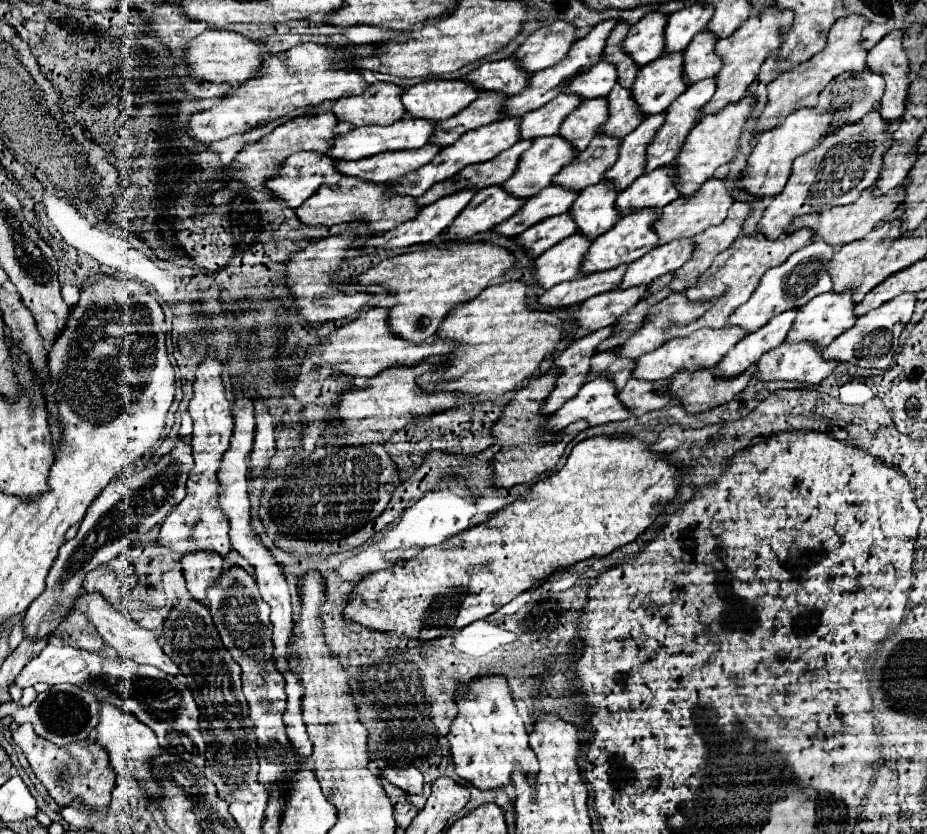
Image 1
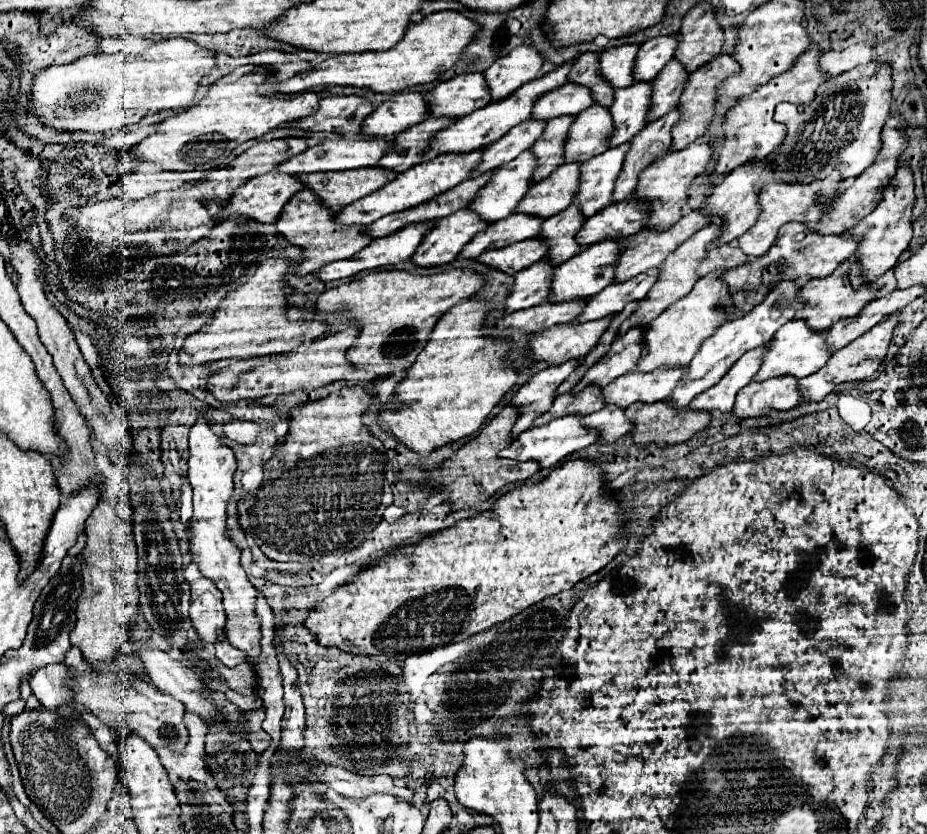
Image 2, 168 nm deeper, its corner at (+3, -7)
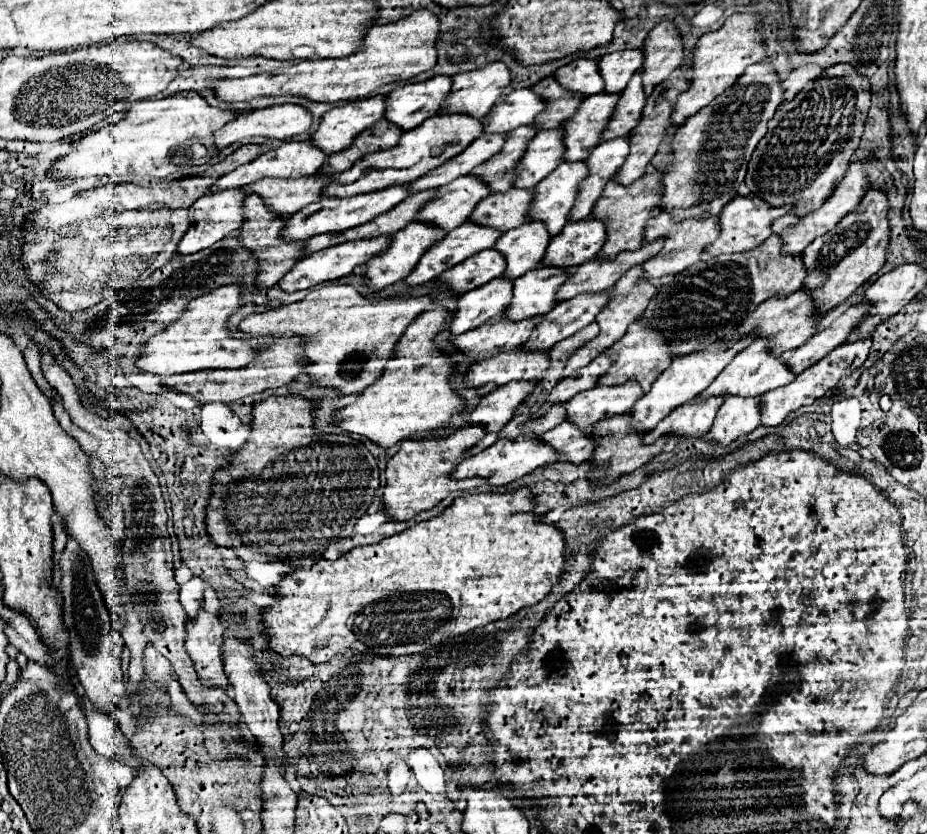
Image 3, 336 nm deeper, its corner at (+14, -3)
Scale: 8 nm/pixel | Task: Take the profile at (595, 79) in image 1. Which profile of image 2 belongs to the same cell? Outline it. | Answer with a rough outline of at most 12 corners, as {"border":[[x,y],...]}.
{"border":[[564,83],[536,99],[530,119],[578,115],[590,105],[586,87]]}

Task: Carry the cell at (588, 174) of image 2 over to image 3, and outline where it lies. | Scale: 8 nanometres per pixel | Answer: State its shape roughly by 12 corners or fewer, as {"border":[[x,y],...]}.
{"border":[[587,161],[561,163],[537,185],[533,219],[557,235],[569,221]]}

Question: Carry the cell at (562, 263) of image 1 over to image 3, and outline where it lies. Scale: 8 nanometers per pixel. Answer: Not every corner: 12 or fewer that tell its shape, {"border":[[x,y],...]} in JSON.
{"border":[[497,277],[459,299],[449,331],[465,333],[501,317],[513,279]]}

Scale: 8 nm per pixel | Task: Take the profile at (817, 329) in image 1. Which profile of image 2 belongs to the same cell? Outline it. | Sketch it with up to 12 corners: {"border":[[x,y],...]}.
{"border":[[780,327],[754,381],[808,377],[830,359],[826,333]]}

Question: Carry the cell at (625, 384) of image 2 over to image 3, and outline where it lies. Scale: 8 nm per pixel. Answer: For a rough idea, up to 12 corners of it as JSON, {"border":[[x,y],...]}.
{"border":[[633,379],[567,401],[567,419],[589,429],[627,413],[643,395]]}

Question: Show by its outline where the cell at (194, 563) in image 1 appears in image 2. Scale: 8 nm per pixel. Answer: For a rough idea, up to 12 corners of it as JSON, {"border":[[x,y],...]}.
{"border":[[210,579],[190,583],[190,619],[204,643],[218,643],[226,615]]}

